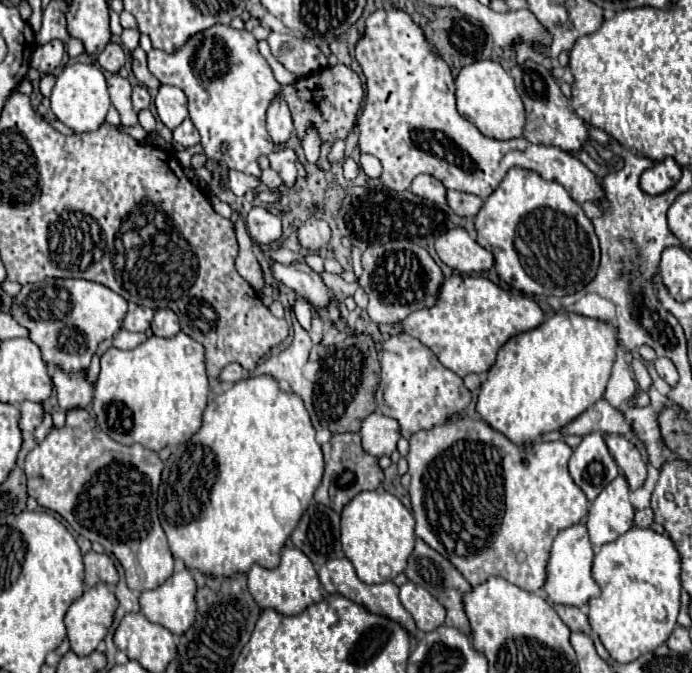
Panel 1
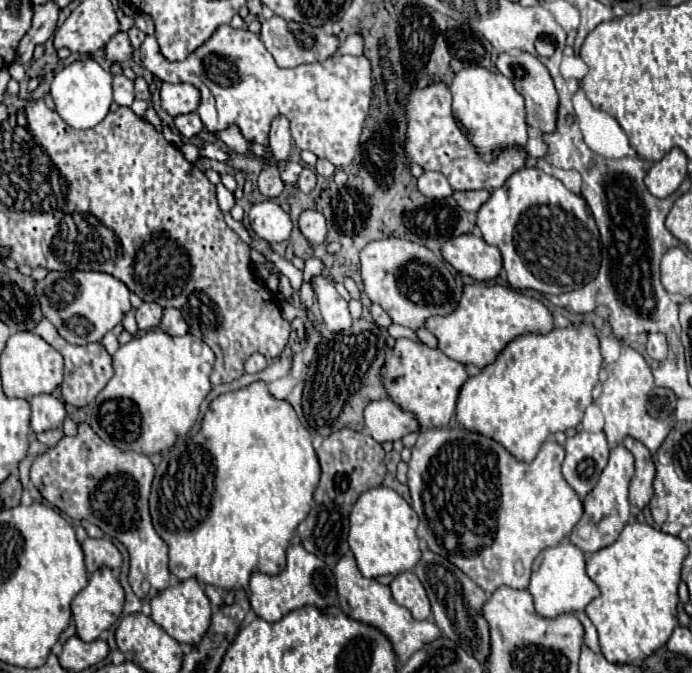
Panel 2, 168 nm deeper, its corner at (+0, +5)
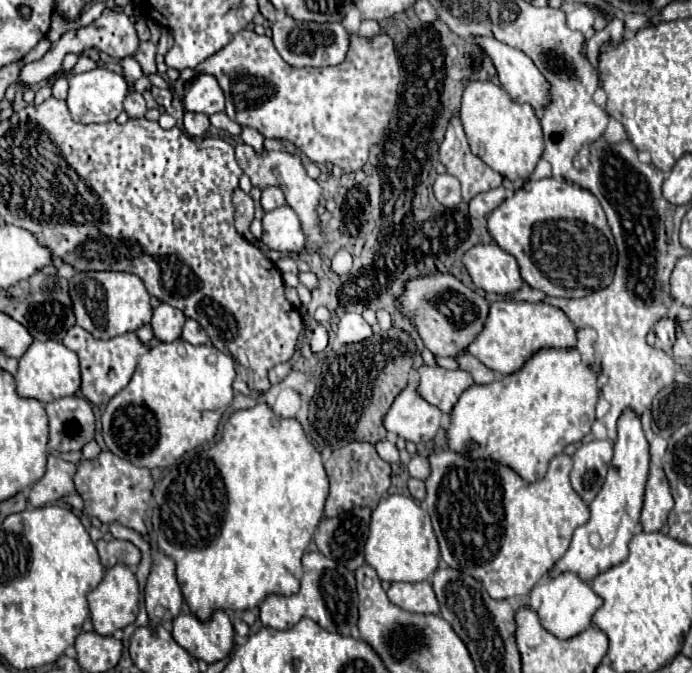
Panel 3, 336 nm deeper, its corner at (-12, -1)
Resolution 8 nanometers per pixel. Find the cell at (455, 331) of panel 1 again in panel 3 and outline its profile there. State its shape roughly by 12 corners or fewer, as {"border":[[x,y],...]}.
{"border":[[502,299],[466,347],[510,375],[542,347],[576,347],[558,307]]}

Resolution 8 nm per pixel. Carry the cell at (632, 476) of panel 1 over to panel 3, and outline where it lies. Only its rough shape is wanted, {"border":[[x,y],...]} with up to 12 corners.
{"border":[[650,463],[642,527],[658,531],[674,507],[664,469]]}

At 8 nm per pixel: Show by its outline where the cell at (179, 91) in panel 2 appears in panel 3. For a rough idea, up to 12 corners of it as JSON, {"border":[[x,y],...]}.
{"border":[[200,75],[188,85],[182,105],[208,117],[224,111],[216,77]]}

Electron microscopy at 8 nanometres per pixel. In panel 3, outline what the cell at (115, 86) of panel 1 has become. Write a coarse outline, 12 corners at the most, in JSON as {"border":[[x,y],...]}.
{"border":[[128,91],[124,111],[130,117],[144,117],[144,97]]}

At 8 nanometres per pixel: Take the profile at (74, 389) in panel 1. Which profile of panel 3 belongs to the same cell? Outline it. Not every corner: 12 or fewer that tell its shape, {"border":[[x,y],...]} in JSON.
{"border":[[82,327],[62,343],[80,357],[80,393],[108,403],[146,351],[134,333],[92,339]]}

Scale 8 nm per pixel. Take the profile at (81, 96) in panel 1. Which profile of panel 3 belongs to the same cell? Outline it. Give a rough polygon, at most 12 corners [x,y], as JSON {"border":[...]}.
{"border":[[110,69],[72,75],[68,111],[76,123],[122,113],[126,81]]}

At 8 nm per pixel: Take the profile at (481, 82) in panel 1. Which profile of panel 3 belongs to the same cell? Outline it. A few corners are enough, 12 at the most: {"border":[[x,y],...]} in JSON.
{"border":[[472,81],[460,119],[470,149],[510,181],[544,151],[530,103]]}

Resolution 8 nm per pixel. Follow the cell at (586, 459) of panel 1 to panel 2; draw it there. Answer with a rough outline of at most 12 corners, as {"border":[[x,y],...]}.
{"border":[[602,431],[566,441],[562,475],[578,497],[594,489],[610,449]]}

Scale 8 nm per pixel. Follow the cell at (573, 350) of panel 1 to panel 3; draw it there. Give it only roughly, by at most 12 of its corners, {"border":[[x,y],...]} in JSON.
{"border":[[540,349],[472,385],[448,445],[534,483],[596,421],[598,371]]}

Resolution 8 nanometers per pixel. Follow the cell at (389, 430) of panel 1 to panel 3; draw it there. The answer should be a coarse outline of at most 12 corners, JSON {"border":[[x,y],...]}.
{"border":[[410,381],[386,413],[384,427],[428,443],[442,411],[416,395]]}

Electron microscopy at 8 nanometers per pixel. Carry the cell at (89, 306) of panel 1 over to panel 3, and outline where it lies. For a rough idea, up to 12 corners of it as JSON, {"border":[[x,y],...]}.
{"border":[[132,273],[70,279],[76,325],[112,339],[150,323],[144,283]]}

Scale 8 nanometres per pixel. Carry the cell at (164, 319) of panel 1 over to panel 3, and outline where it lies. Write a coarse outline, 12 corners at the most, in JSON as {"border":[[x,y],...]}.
{"border":[[186,319],[182,339],[202,345],[208,335],[194,319]]}

